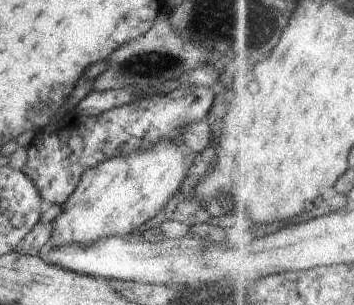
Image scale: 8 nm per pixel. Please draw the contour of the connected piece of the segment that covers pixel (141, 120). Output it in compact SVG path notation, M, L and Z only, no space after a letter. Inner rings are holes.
M181 84L168 95L143 98L114 108L97 117L82 117L69 110L65 115L36 131L27 149L27 163L20 170L33 179L43 200L48 205L64 205L79 184L87 167L97 166L103 160L129 154L136 148L150 146L161 137L176 138L180 127L187 122L215 119L220 106L215 89Z

